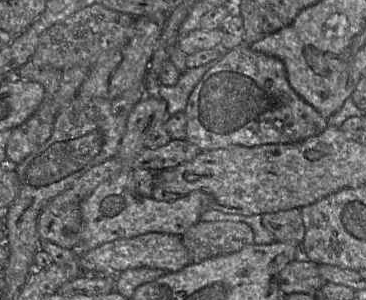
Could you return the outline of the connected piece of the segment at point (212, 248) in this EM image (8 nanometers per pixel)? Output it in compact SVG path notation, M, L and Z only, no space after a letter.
M199 220L181 238L191 262L234 253L254 243L252 228L245 222L232 221Z

